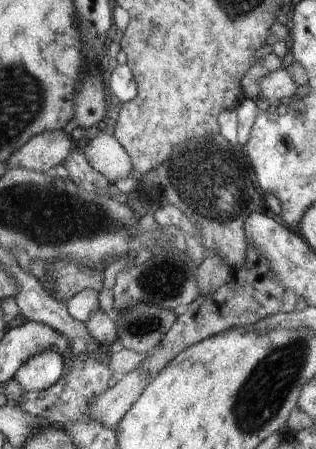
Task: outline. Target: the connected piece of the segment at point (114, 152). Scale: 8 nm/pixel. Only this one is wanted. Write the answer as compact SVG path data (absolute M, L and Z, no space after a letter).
M99 130L93 140L87 140L83 154L99 172L109 176L111 182L129 178L129 172L135 168L127 148L123 148L115 134L107 134L107 130Z

